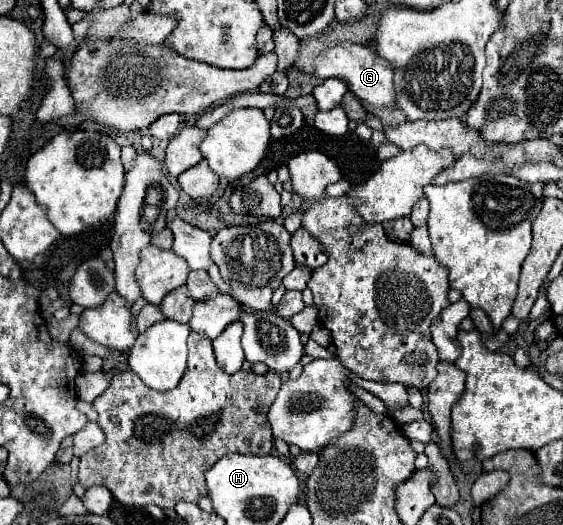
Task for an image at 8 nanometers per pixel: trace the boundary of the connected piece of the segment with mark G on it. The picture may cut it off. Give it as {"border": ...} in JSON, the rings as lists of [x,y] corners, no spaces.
{"border":[[[331,43],[313,65],[313,75],[321,79],[329,79],[331,75],[341,75],[341,79],[349,79],[349,91],[355,93],[361,101],[371,103],[373,107],[393,107],[395,105],[395,89],[393,89],[393,67],[387,59],[375,53],[369,45],[355,45],[355,43]]]}

